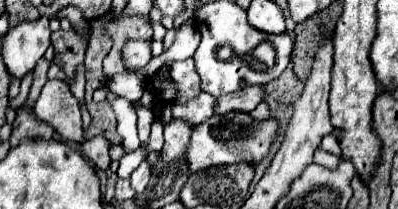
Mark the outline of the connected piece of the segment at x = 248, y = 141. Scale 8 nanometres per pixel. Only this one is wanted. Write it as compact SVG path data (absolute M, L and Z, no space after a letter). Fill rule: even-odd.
M231 112L227 116L211 116L209 120L193 126L191 140L187 144L189 172L199 172L219 164L239 164L241 160L249 164L257 164L265 156L265 144L273 142L275 132L277 132L275 118L269 118L265 122L255 122L249 114L243 112Z

